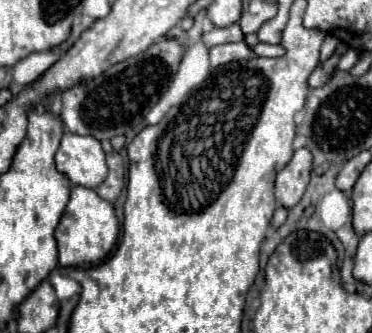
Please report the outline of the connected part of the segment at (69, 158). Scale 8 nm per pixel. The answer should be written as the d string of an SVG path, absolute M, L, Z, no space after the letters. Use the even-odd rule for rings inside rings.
M65 132L55 154L57 168L71 180L71 184L97 188L107 178L107 162L101 142L93 136L79 136Z

